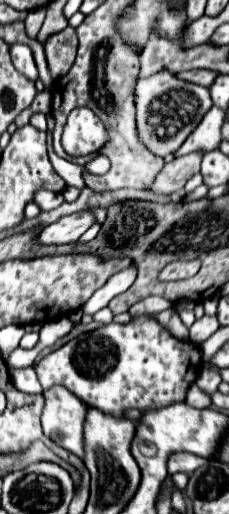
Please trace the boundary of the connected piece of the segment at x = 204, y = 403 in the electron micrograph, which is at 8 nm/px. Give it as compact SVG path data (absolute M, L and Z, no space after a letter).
M194 384L194 386L188 390L186 404L194 406L194 408L210 408L210 406L212 406L212 398L210 398L210 394L206 394L204 390L200 390L200 388Z

